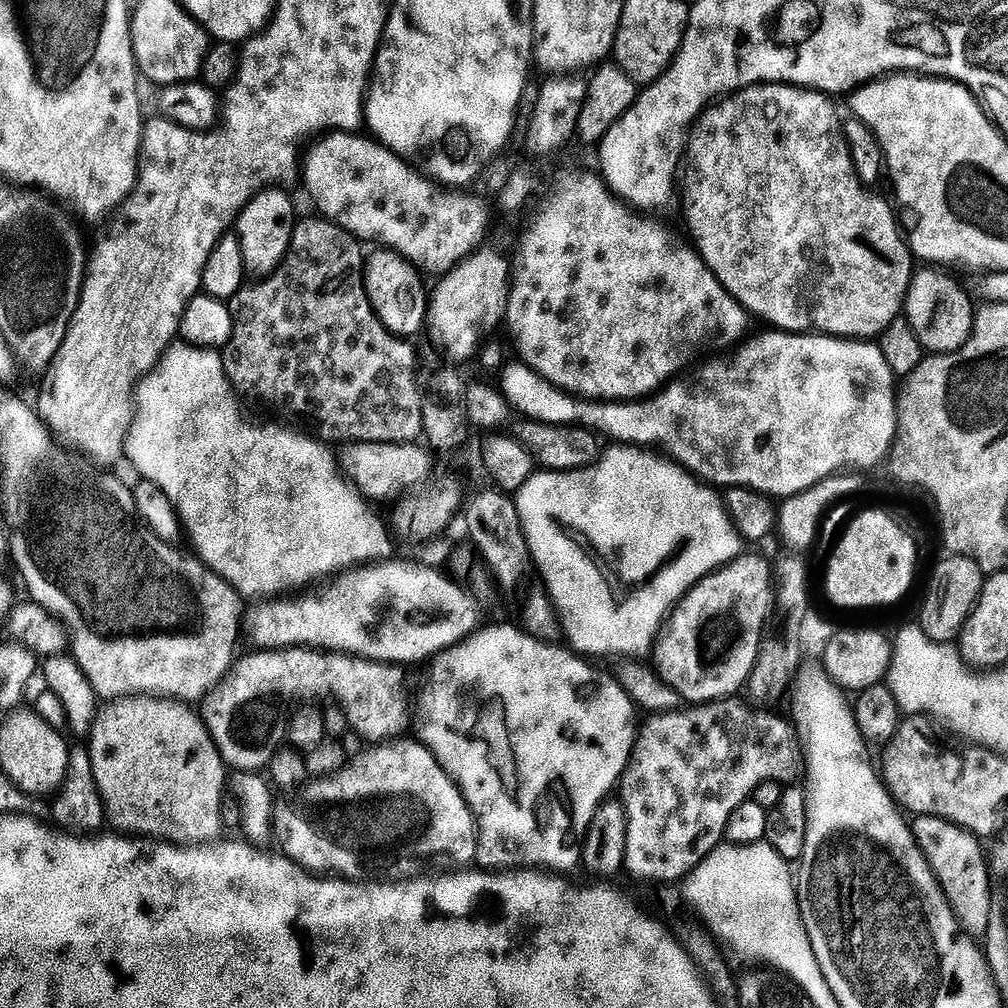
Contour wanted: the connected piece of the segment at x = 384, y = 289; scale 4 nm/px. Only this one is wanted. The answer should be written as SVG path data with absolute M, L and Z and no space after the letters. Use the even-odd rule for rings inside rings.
M383 250L376 252L372 257L367 257L363 265L364 291L378 318L390 332L401 338L410 338L423 323L426 312L426 290L421 273L413 264L408 263L398 252Z

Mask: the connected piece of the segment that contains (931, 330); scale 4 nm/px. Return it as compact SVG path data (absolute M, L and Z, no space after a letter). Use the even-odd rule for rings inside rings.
M928 270L932 272L917 271L913 275L906 293L906 319L914 330L918 342L929 353L943 354L945 352L956 352L970 338L972 333L972 322L974 319L974 307L972 300L951 280L948 276L943 276L943 271Z

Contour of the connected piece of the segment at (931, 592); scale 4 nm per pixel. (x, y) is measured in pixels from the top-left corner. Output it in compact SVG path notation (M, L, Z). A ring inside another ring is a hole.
M945 555L945 560L936 564L928 585L924 588L924 601L920 604L918 627L936 644L951 645L963 632L971 616L980 592L984 588L985 573L973 560L965 556Z

